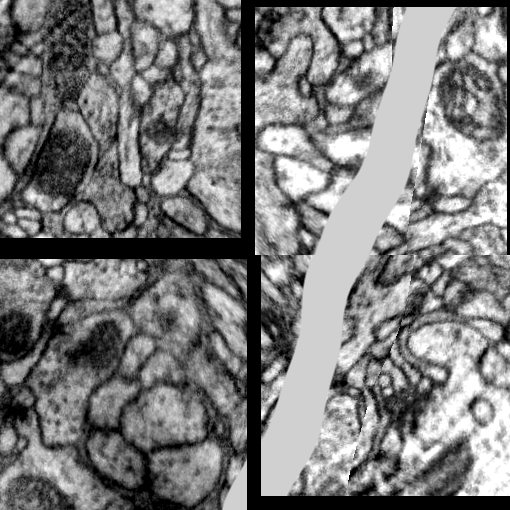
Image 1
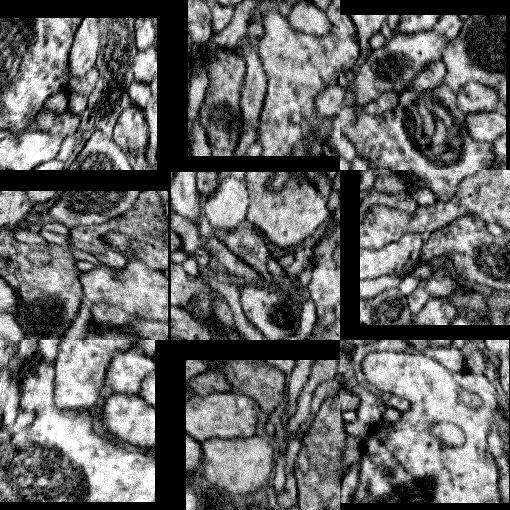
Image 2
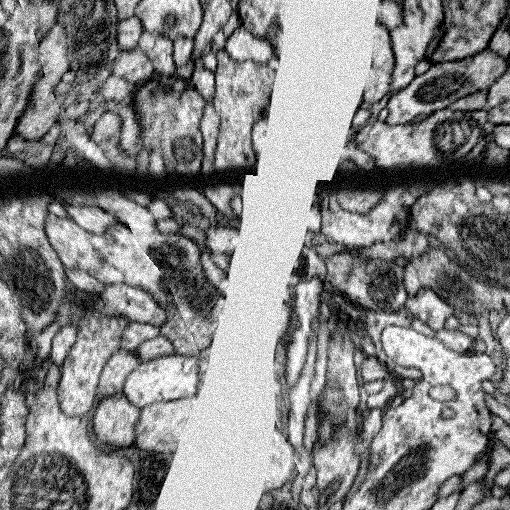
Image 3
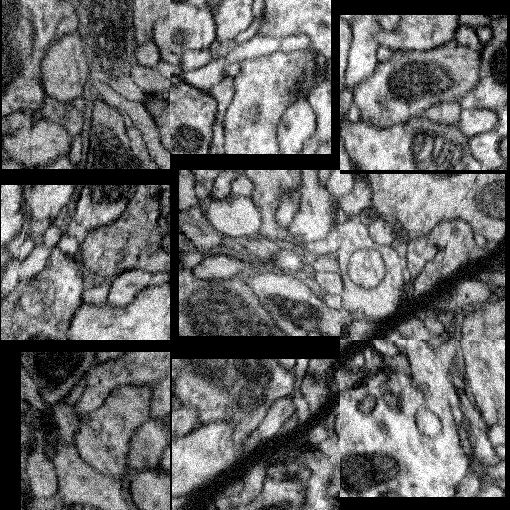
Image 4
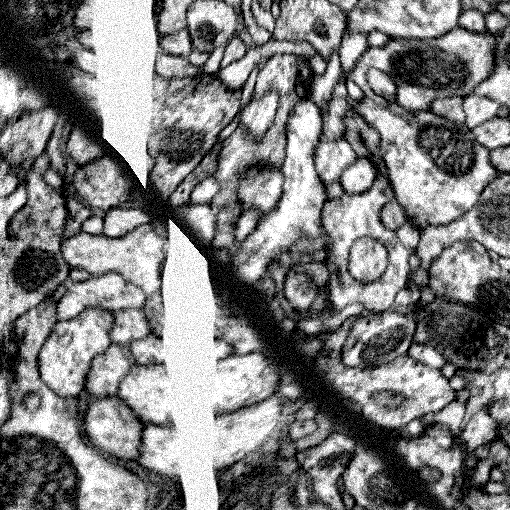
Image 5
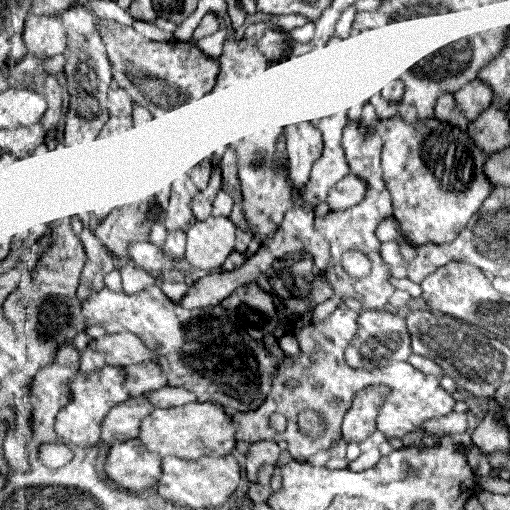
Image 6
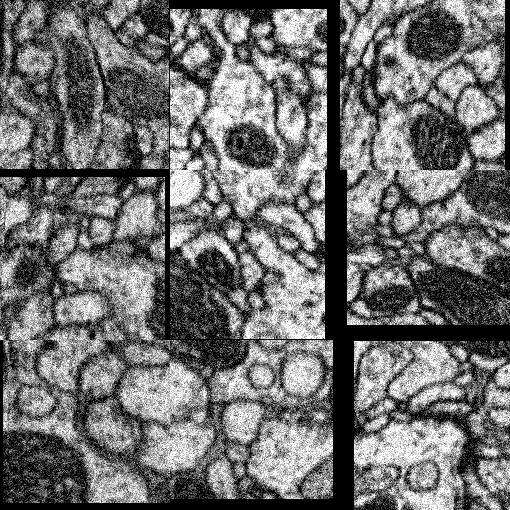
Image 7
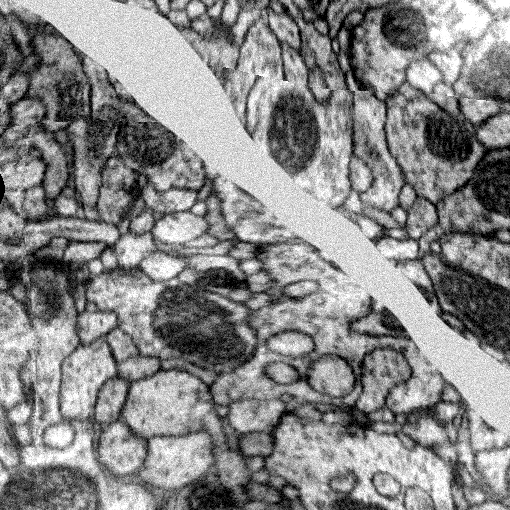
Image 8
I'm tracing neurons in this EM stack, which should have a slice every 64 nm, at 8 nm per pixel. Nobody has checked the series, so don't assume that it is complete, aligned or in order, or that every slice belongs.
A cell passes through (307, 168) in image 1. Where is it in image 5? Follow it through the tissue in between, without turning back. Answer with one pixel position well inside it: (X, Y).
(331, 157)

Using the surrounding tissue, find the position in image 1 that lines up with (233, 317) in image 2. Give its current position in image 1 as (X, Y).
(191, 304)

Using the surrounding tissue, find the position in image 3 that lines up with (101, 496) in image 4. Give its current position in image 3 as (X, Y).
(65, 438)

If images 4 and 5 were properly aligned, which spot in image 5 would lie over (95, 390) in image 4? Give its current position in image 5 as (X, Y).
(69, 306)

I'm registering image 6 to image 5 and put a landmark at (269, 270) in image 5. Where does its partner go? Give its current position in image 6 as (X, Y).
(276, 267)

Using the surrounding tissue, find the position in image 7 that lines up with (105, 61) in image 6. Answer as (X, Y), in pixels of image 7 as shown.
(99, 76)

